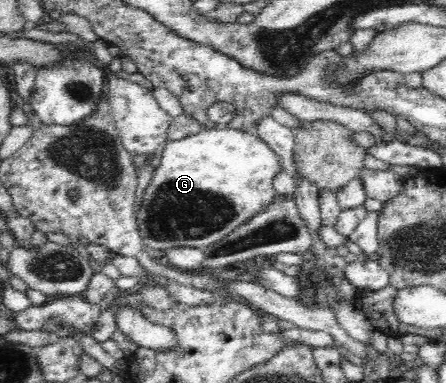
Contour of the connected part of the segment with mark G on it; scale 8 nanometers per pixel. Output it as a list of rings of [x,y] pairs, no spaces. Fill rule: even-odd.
[[[229,126],[202,127],[196,134],[176,142],[167,142],[164,152],[157,159],[156,169],[136,218],[143,248],[163,252],[172,248],[204,250],[214,242],[220,242],[276,204],[279,194],[273,185],[274,178],[283,168],[282,157],[258,135]]]

